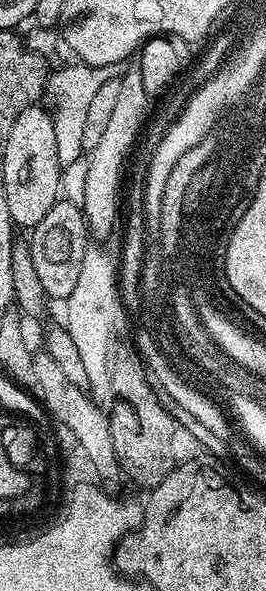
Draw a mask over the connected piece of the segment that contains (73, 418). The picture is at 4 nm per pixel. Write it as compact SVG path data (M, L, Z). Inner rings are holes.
M33 352L32 358L34 359L34 375L38 378L36 386L44 393L42 404L45 410L55 420L57 417L57 422L61 426L66 426L74 431L78 442L86 449L86 454L90 455L90 460L100 475L114 472L115 469L118 469L117 457L113 449L114 429L108 422L107 415L100 410L103 408L93 401L81 386L70 383L70 379L66 379L66 371L62 371L62 367L58 367L58 363L48 352Z

